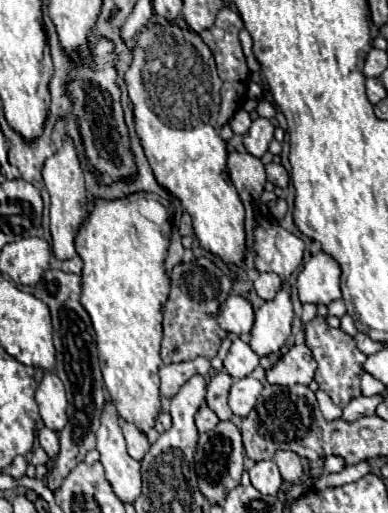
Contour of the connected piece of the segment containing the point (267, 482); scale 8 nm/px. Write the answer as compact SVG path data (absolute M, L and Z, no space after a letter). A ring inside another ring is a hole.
M273 461L255 463L249 469L249 477L251 477L253 487L259 489L259 492L265 495L277 493L281 489L281 481L283 481L281 473Z

